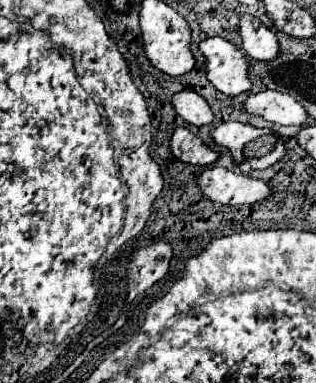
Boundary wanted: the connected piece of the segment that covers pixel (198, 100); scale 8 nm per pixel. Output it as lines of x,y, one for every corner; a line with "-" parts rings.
193,90
177,92
173,96
171,104
175,106
177,114
183,116
189,124
201,126
201,124
211,124
215,120
215,114
213,114
209,102
201,94
197,94

